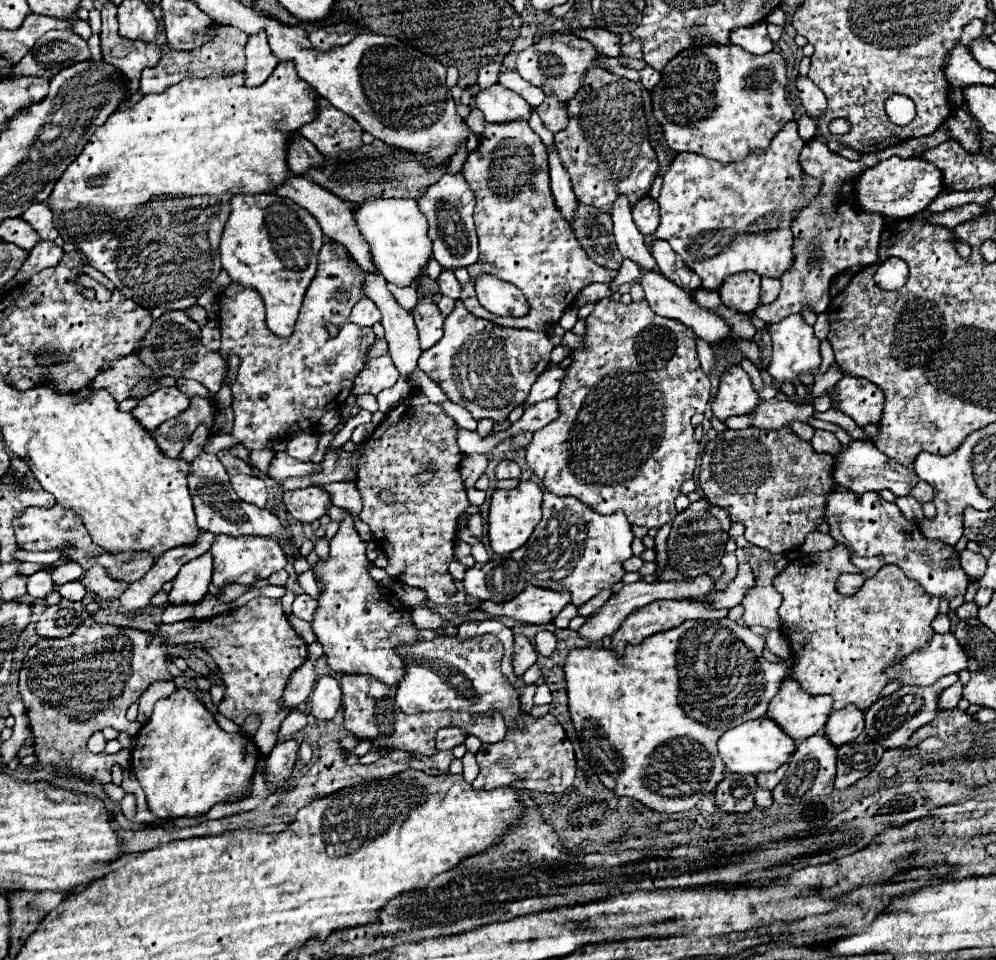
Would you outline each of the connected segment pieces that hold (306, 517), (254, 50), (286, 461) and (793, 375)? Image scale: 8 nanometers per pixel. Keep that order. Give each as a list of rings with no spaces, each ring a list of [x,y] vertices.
[[[316,486],[292,490],[292,492],[286,490],[282,502],[286,506],[286,512],[290,512],[302,524],[312,524],[314,520],[322,518],[326,514],[328,506],[332,504],[330,494]]]
[[[266,32],[248,38],[246,44],[246,86],[260,86],[268,80],[280,60],[272,54]]]
[[[278,452],[270,464],[270,478],[274,482],[280,482],[290,476],[302,476],[310,474],[310,470],[318,470],[318,464],[314,462],[298,462],[290,458],[286,452]]]
[[[790,314],[788,318],[771,324],[768,328],[772,338],[772,356],[767,367],[776,382],[798,382],[800,374],[814,374],[820,368],[820,340],[814,336],[812,326],[808,326],[802,314]]]

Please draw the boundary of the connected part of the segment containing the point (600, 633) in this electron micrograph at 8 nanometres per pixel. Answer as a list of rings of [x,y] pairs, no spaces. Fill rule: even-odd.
[[[702,574],[694,580],[686,580],[686,582],[634,582],[634,584],[626,584],[618,594],[612,594],[610,600],[600,608],[596,610],[594,614],[590,614],[584,622],[584,626],[578,630],[578,636],[582,636],[584,640],[590,640],[590,642],[600,642],[602,638],[606,636],[612,636],[618,626],[624,622],[624,618],[628,614],[632,614],[636,608],[642,608],[654,600],[662,600],[662,598],[690,598],[690,600],[698,600],[702,598],[704,594],[708,594],[710,586],[712,586],[712,578],[708,574]]]

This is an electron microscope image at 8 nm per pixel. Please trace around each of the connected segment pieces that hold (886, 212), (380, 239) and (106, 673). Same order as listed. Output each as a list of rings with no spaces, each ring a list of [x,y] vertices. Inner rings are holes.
[[[892,156],[890,160],[868,168],[856,180],[856,202],[860,210],[878,212],[884,218],[912,218],[914,214],[926,210],[942,190],[942,172],[932,162],[924,158],[902,160],[898,156]]]
[[[374,200],[354,210],[362,236],[372,246],[372,260],[386,278],[396,286],[412,286],[426,270],[432,258],[432,242],[428,238],[428,222],[416,200]]]
[[[100,624],[76,630],[64,642],[40,640],[36,646],[32,646],[20,670],[18,690],[24,700],[34,738],[34,756],[38,758],[34,770],[44,770],[52,764],[60,774],[82,776],[84,780],[98,780],[100,784],[106,784],[110,782],[110,768],[115,764],[129,769],[132,759],[130,750],[121,749],[116,754],[92,754],[86,748],[86,742],[92,732],[106,726],[136,734],[140,724],[128,722],[126,710],[130,704],[138,702],[142,692],[152,682],[174,680],[174,676],[168,672],[168,660],[170,654],[166,646],[150,632]],[[122,632],[128,632],[128,636]],[[88,640],[92,642],[92,656],[88,656],[92,658],[92,670],[74,672],[80,656],[78,652]]]

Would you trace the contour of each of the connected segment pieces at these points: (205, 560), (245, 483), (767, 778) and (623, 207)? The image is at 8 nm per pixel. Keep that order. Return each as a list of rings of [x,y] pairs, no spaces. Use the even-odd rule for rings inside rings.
[[[206,552],[200,558],[184,564],[174,578],[174,588],[168,594],[168,604],[196,604],[200,602],[212,580],[212,556]]]
[[[236,474],[230,478],[230,482],[232,482],[232,488],[236,490],[236,494],[242,502],[264,508],[264,504],[266,504],[266,482],[262,478]]]
[[[786,764],[782,766],[782,768],[778,768],[776,772],[768,772],[768,774],[758,774],[756,776],[756,784],[760,786],[760,788],[764,788],[764,790],[772,790],[780,780],[782,780],[782,776],[784,776],[784,772],[786,772]]]
[[[620,196],[614,202],[612,222],[614,222],[614,238],[618,244],[618,250],[624,254],[624,258],[636,262],[642,270],[654,270],[656,262],[644,246],[644,236],[632,222],[630,204],[628,204],[626,196]]]

